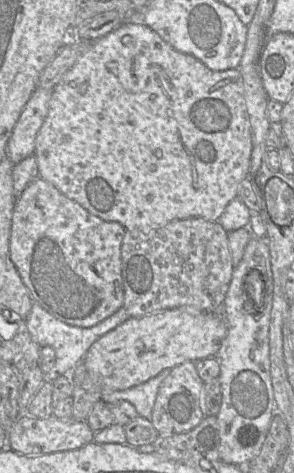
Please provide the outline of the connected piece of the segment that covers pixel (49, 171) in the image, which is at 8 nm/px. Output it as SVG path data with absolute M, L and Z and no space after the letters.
M126 20L113 32L92 42L89 49L53 88L47 116L36 137L34 156L39 177L91 214L104 221L118 222L126 230L149 232L175 220L203 218L218 221L226 206L238 198L242 182L249 178L252 147L244 82L239 68L211 70L194 56L175 50L140 20Z

